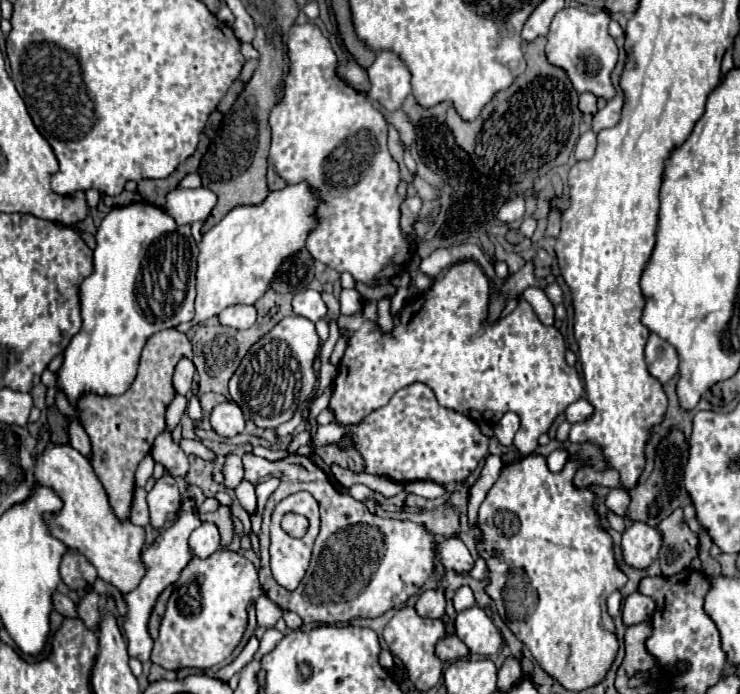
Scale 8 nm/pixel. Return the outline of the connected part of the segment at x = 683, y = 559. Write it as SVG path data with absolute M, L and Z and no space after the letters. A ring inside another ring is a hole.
M676 509L670 517L666 517L658 525L658 531L662 535L662 547L658 555L662 575L670 577L684 571L698 555L698 537L684 523L682 509Z

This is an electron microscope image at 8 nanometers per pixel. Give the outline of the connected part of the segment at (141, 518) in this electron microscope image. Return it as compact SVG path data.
M138 487L134 491L134 499L132 499L132 513L130 513L130 521L134 525L148 525L148 505L146 505L146 489Z

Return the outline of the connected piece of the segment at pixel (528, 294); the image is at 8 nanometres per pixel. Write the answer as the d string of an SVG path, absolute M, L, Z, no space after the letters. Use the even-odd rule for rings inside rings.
M531 286L522 293L523 298L531 305L534 313L544 325L554 323L554 305L548 301L546 293L539 286ZM552 307L552 309L550 309Z

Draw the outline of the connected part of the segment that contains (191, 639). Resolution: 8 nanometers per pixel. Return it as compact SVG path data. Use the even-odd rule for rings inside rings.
M228 549L216 551L204 561L192 557L174 585L150 661L170 671L178 671L182 667L210 669L222 663L238 647L248 627L246 609L250 601L262 593L258 571L246 557Z

